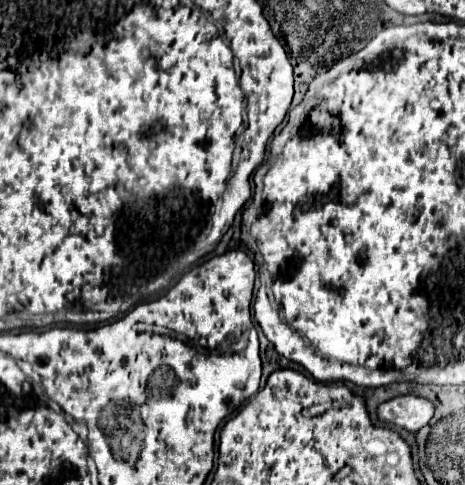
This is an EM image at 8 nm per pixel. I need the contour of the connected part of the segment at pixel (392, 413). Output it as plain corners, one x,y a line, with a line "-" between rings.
396,396
378,406
378,420
394,424
408,432
418,432
430,422
434,404
420,396

